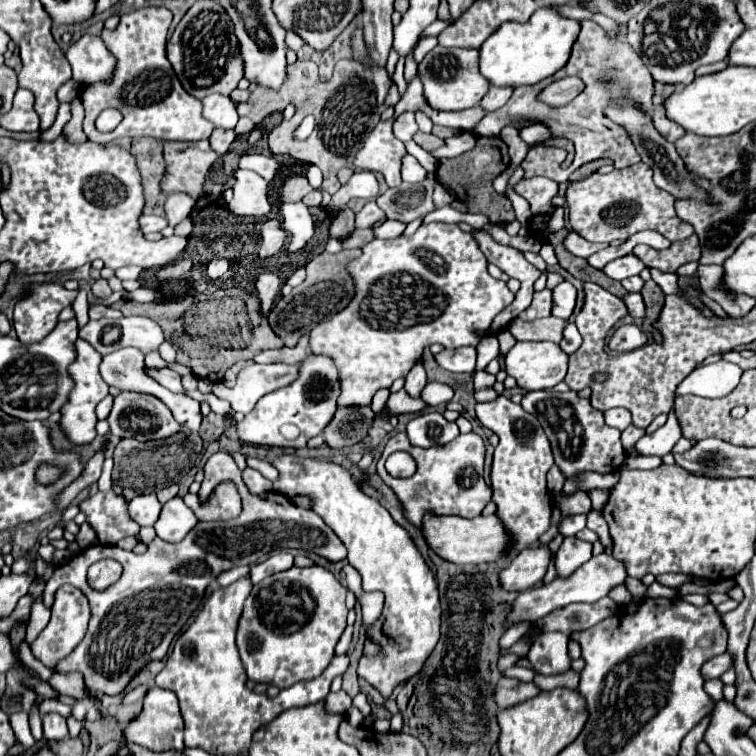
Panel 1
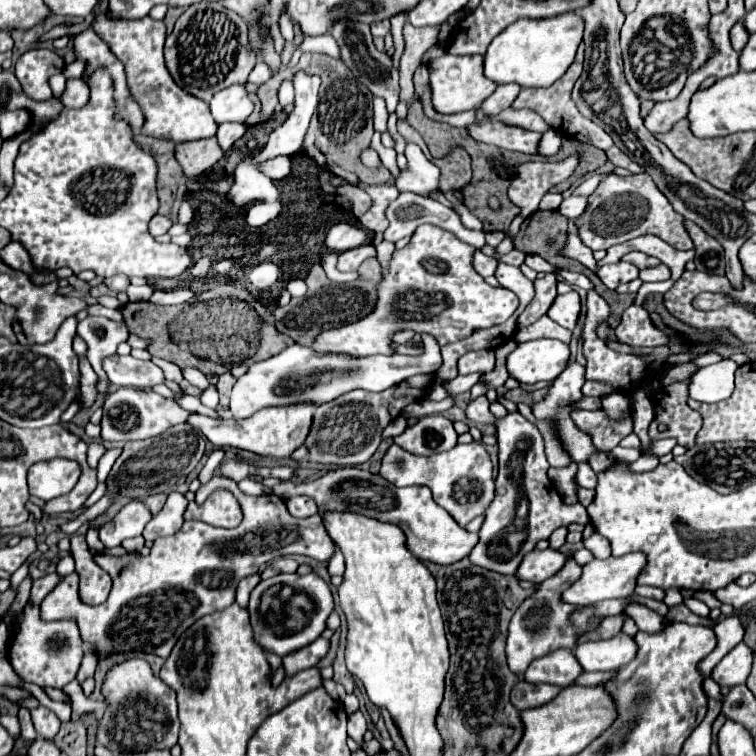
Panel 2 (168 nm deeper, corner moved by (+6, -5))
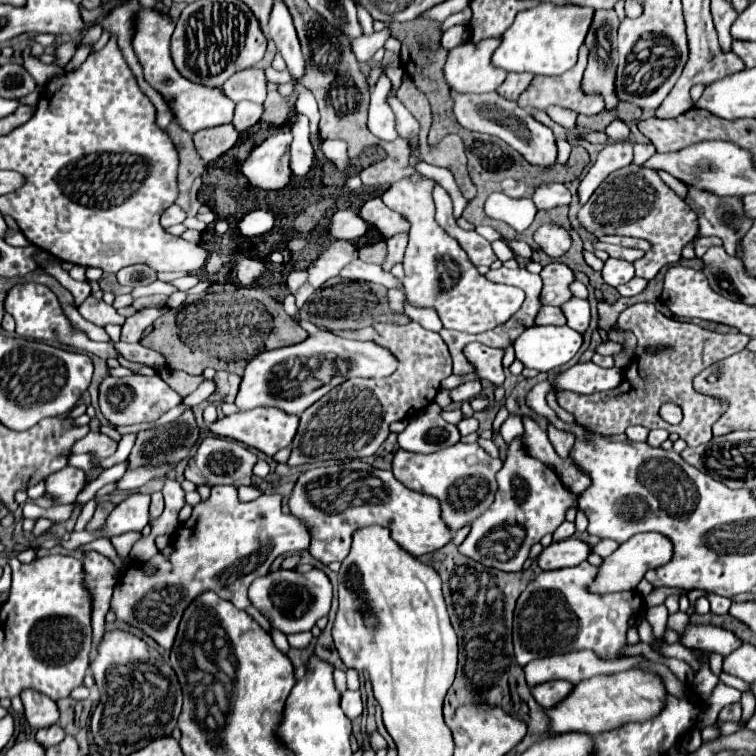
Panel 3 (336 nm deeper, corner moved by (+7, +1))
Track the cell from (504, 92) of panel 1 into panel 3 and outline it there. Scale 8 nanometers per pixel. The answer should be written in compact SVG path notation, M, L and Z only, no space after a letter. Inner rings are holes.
M522 72L522 74L508 74L508 78L504 80L504 84L498 88L498 94L508 98L508 100L518 100L518 96L528 88L528 84L532 82L534 74L528 74L528 72Z

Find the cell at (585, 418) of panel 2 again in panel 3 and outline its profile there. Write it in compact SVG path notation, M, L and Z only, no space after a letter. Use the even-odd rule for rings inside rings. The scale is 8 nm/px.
M640 302L626 308L616 326L620 330L628 330L638 338L636 352L622 372L622 382L606 392L596 394L576 394L568 390L556 392L556 402L560 408L570 412L574 420L582 426L588 426L592 432L600 432L604 436L622 434L628 426L640 424L646 428L664 428L668 432L676 432L688 446L700 446L712 440L712 424L726 412L728 404L714 396L704 396L694 390L692 378L730 354L736 354L746 348L750 336L744 334L718 334L714 330L706 330L692 322L678 322L666 318L662 312L654 308L650 302ZM650 346L664 346L654 352L648 352ZM664 402L676 402L684 410L684 420L676 426L664 422L658 414Z

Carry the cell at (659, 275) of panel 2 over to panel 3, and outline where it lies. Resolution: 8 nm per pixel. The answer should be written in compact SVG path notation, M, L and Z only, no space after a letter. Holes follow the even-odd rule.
M630 164L612 172L590 196L590 200L578 212L578 220L596 238L603 235L642 236L652 244L652 250L644 258L634 262L636 276L652 280L666 264L676 264L684 244L698 234L696 212L678 198L658 176L656 170Z

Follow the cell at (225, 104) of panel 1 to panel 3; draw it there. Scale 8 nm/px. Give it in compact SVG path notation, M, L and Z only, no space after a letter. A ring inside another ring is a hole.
M246 68L244 72L236 72L224 82L224 94L234 102L252 100L262 104L266 100L266 74L262 68Z

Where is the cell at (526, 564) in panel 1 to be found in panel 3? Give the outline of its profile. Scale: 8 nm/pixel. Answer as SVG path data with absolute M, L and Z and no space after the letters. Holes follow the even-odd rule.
M568 538L562 542L552 542L548 548L542 550L538 556L538 564L544 570L556 570L556 568L566 568L566 566L576 566L588 558L592 552L592 546L578 540L578 538Z

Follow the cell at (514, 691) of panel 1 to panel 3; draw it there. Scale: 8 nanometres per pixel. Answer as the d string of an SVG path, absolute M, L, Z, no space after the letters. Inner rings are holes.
M550 680L548 684L540 684L536 688L532 688L532 696L536 698L536 702L544 708L554 708L558 702L564 700L564 696L568 696L572 692L572 684L566 680Z

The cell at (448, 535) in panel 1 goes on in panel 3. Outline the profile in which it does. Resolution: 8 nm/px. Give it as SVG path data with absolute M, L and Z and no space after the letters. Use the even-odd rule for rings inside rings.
M344 460L340 464L334 464L334 466L326 466L326 468L314 468L314 470L308 470L304 472L294 490L292 490L292 496L288 500L290 504L290 510L292 514L308 528L310 532L310 548L308 552L320 560L322 564L330 564L330 562L342 562L348 552L350 552L350 540L352 540L352 534L362 528L362 526L370 526L370 524L380 524L380 526L386 526L392 534L392 538L398 542L398 546L402 546L408 554L412 556L422 556L422 554L430 554L434 552L436 548L442 548L446 542L450 542L452 534L448 532L446 524L442 522L440 518L440 502L432 496L426 496L426 494L418 494L418 492L412 492L408 490L404 484L400 484L392 472L388 470L378 470L366 462L360 462L360 460Z

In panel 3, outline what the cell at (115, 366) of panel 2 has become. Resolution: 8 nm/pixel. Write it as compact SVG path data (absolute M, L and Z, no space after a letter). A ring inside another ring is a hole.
M38 282L14 284L10 290L6 290L4 310L16 320L16 334L20 338L36 340L36 342L58 342L62 346L72 346L72 348L78 348L78 350L86 350L88 354L96 354L96 356L100 356L104 360L118 356L118 352L110 344L94 342L82 330L74 328L72 322L68 320L68 316L64 314L56 294L44 284L38 284Z

